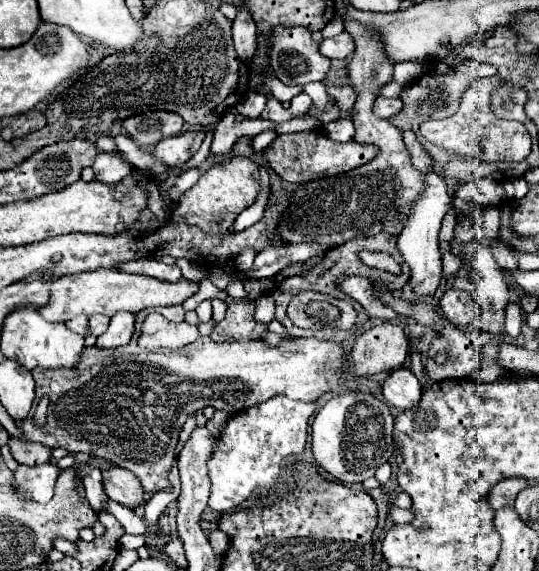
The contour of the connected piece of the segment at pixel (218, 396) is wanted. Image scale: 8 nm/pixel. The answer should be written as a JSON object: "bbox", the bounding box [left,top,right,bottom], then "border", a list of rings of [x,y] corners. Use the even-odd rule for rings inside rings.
{"bbox":[17,337,381,493],"border":[[[199,337],[193,345],[193,353],[181,353],[181,351],[159,351],[159,353],[139,353],[139,355],[123,355],[119,357],[119,351],[101,351],[101,349],[93,349],[93,347],[87,347],[77,363],[75,369],[33,369],[31,371],[35,384],[37,385],[37,391],[39,391],[39,399],[43,395],[49,397],[49,409],[47,409],[47,419],[45,419],[45,425],[39,429],[35,423],[17,423],[19,429],[27,435],[29,441],[35,441],[35,443],[41,443],[49,449],[55,449],[55,447],[63,447],[67,451],[73,451],[73,453],[91,453],[95,457],[101,457],[101,459],[107,459],[109,463],[113,465],[119,465],[119,467],[125,467],[129,471],[133,471],[141,485],[143,485],[143,491],[145,493],[157,493],[165,487],[169,487],[169,479],[167,479],[167,473],[173,465],[173,459],[175,459],[175,445],[177,445],[177,435],[183,427],[183,423],[187,421],[187,417],[195,415],[199,409],[205,409],[207,405],[213,405],[215,409],[221,409],[221,411],[229,411],[229,413],[239,413],[243,409],[249,409],[251,405],[255,403],[263,403],[275,395],[285,395],[289,399],[299,399],[299,401],[317,401],[323,393],[327,393],[329,389],[353,389],[353,391],[363,391],[363,393],[381,393],[381,387],[377,387],[377,383],[373,383],[369,377],[355,377],[351,375],[351,371],[347,371],[347,357],[349,353],[341,349],[339,343],[333,343],[333,341],[321,341],[321,339],[291,339],[291,341],[283,341],[281,347],[267,347],[261,339],[255,339],[255,341],[249,341],[249,343],[215,343],[211,341],[209,337]]]}

